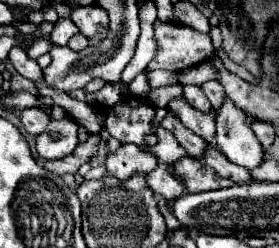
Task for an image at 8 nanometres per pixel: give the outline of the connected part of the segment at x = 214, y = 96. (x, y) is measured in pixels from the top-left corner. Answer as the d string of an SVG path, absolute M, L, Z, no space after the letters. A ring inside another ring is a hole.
M207 81L207 85L201 85L201 87L203 87L203 91L205 91L207 99L211 101L213 109L221 107L221 103L223 103L223 97L225 97L225 91L223 91L221 83L217 83L217 81Z

